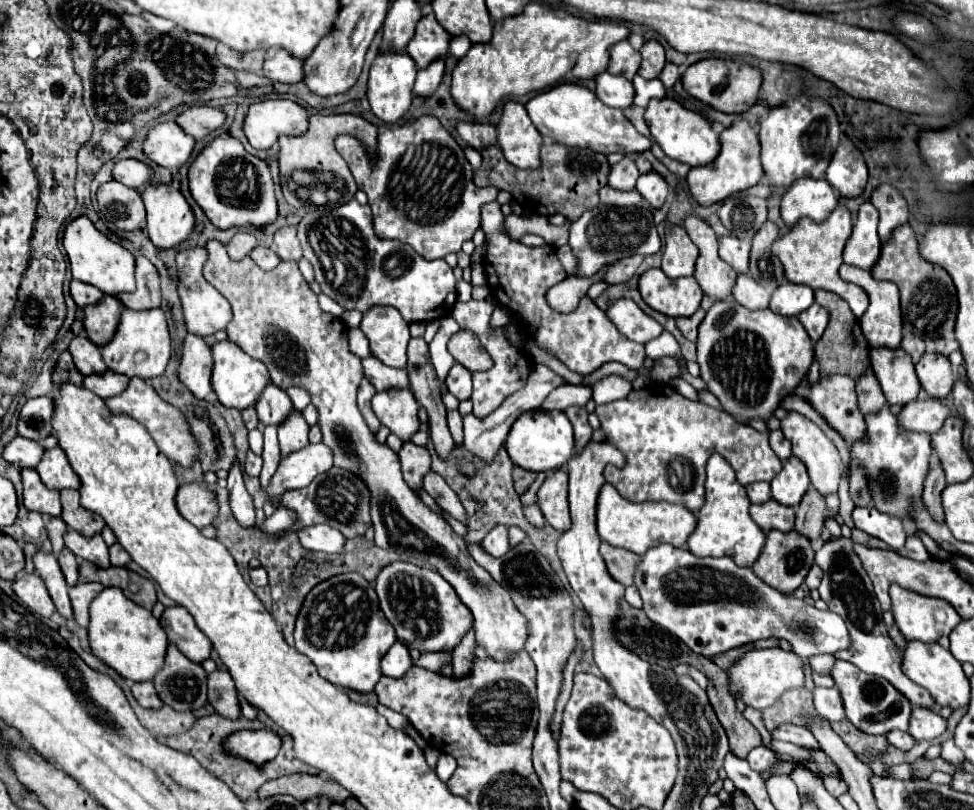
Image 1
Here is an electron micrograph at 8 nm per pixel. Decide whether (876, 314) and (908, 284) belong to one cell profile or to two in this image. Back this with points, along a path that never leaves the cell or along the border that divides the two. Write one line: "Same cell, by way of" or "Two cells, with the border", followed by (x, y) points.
Two cells, with the border (871, 271), (873, 278), (876, 278), (878, 281), (894, 282), (898, 286), (900, 292), (903, 332)

